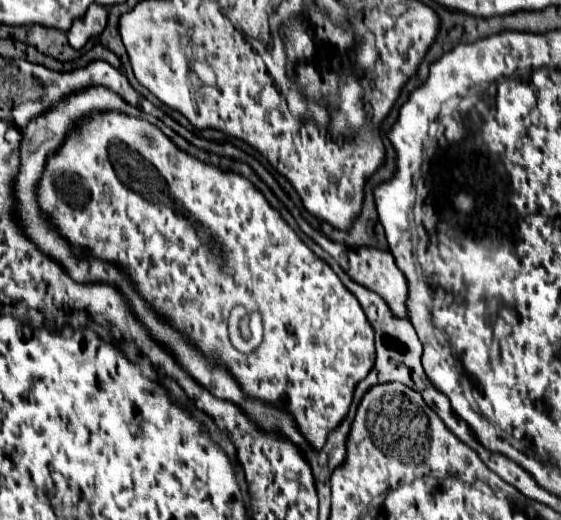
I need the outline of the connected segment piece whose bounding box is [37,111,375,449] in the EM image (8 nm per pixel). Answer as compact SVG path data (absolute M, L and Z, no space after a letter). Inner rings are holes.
M103 113L103 115L93 115L91 119L83 121L81 127L71 133L67 137L67 143L63 143L61 151L57 151L49 163L47 163L47 173L43 175L43 183L39 185L39 201L41 207L51 215L53 225L59 227L59 231L75 245L75 247L83 247L89 253L93 253L99 259L105 261L115 261L119 263L129 277L135 281L139 293L161 313L165 315L173 327L177 327L179 331L183 331L203 353L207 353L207 357L225 363L227 367L231 367L231 373L235 375L235 379L239 379L241 387L245 389L245 393L249 393L251 397L259 397L265 401L273 401L277 405L287 407L295 419L297 425L301 429L301 433L305 435L305 439L321 449L325 439L327 439L327 431L331 431L331 427L337 427L341 423L341 419L347 415L347 407L351 405L351 391L355 387L355 383L359 383L359 379L363 379L367 375L367 371L371 371L371 363L375 361L375 347L373 347L373 329L367 323L357 299L345 289L345 285L341 285L339 277L335 275L335 271L323 263L323 259L317 259L307 245L303 245L303 241L297 237L297 233L281 219L281 215L269 207L267 199L263 199L263 195L259 197L259 191L255 191L255 187L251 187L251 183L247 183L247 179L243 179L241 175L231 175L231 173L223 173L217 171L217 167L205 165L197 159L193 159L191 155L183 153L181 149L177 149L155 125L143 121L143 119L135 119L135 117L127 117L127 115L119 115L119 113ZM117 139L117 167L115 167L115 159L111 157L111 149L115 145ZM229 211L237 211L237 215L241 215L239 219L243 223L229 223L233 219L229 219L223 213ZM243 305L247 309L247 315L251 315L253 311L257 311L263 319L263 341L257 349L253 349L251 353L241 353L233 347L233 343L229 341L229 333L227 333L227 319L233 307Z

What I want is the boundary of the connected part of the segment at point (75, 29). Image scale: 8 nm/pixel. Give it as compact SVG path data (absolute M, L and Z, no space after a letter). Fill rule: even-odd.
M75 19L75 23L73 23L73 27L69 29L67 37L69 37L69 43L71 43L73 49L81 49L81 47L85 47L85 43L91 39L89 33L85 31L83 19Z

